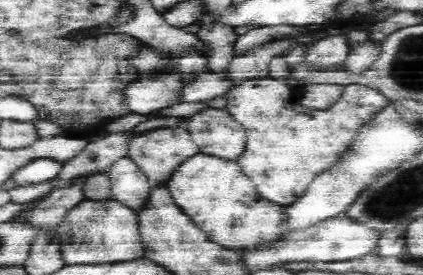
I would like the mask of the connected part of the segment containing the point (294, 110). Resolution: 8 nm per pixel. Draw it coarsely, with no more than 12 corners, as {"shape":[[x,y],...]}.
{"shape":[[244,80],[225,108],[245,127],[236,158],[287,207],[342,163],[393,102],[346,85],[331,108],[296,85]]}

